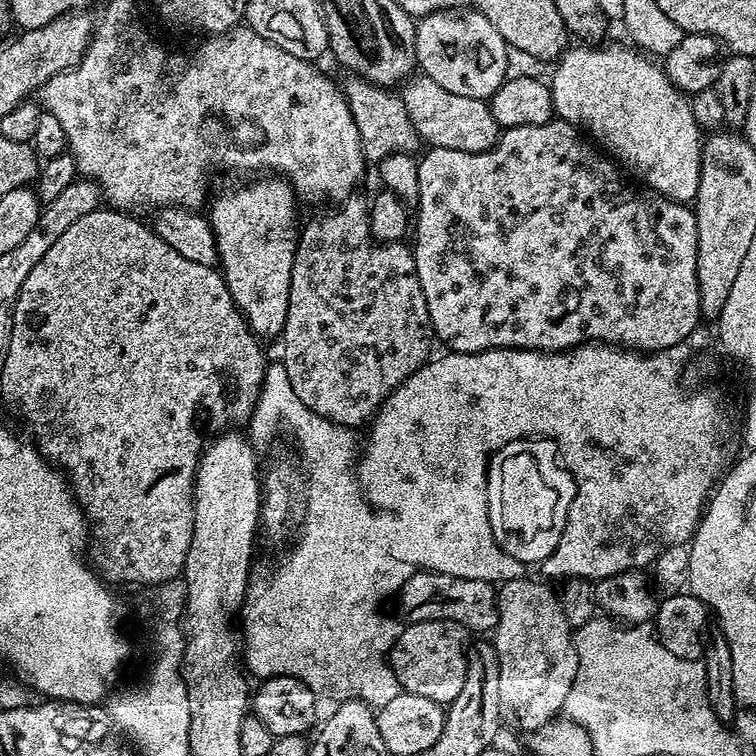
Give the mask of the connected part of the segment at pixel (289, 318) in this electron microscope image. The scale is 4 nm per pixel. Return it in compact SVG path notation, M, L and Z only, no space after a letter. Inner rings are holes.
M353 194L339 205L333 216L324 216L321 220L312 220L303 225L299 233L294 254L292 281L289 286L289 306L282 333L284 340L284 356L282 362L286 366L286 374L290 378L290 386L294 386L294 394L314 410L322 418L344 428L359 429L359 424L367 425L380 409L381 404L404 380L414 375L416 371L428 363L433 355L434 333L430 322L430 310L426 310L426 294L422 294L422 282L418 282L416 273L416 253L407 243L393 242L381 244L372 238L372 225L369 219L370 204L367 199L359 200L359 195Z

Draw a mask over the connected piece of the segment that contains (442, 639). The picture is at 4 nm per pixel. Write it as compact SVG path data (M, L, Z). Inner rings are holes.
M452 620L408 624L389 652L389 664L401 691L447 706L458 698L465 686L469 648L467 629Z

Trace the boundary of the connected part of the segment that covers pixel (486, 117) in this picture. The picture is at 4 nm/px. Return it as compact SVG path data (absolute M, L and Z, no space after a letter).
M427 78L416 79L409 79L403 85L402 99L406 114L410 122L414 122L414 130L425 145L463 152L485 152L495 146L502 129L494 118L488 100L462 98L462 94L442 90L438 82Z

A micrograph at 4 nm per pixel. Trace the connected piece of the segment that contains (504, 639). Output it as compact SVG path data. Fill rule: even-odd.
M524 579L506 580L499 585L494 643L500 663L500 711L524 734L531 734L561 715L566 694L570 694L578 674L578 654L574 630L566 622L566 614L562 614L559 595L536 580Z

